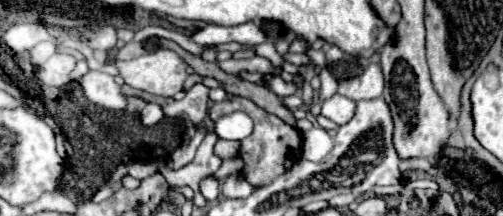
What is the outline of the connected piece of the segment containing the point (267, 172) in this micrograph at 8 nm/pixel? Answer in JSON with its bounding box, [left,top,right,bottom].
[210,97,302,185]

